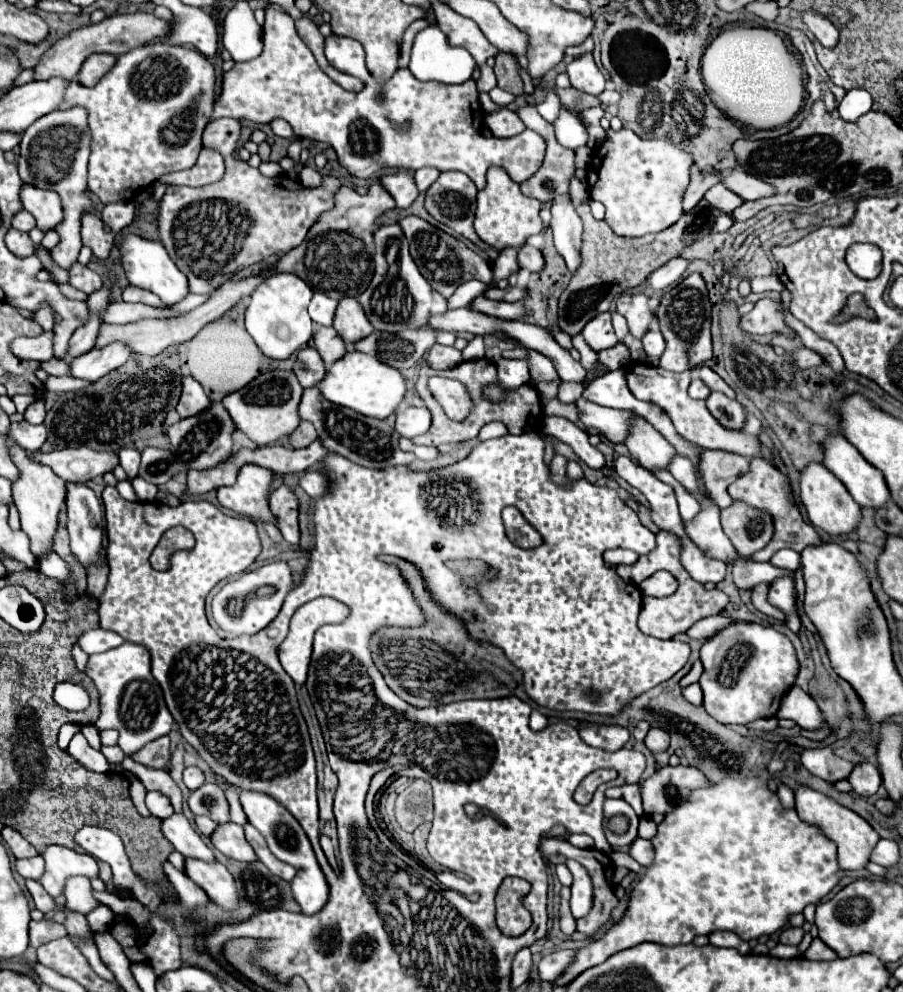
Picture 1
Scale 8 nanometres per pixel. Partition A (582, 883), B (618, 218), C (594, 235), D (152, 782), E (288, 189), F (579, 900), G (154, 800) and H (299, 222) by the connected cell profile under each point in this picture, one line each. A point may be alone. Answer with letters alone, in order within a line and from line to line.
A F
B
C
D
E H
G

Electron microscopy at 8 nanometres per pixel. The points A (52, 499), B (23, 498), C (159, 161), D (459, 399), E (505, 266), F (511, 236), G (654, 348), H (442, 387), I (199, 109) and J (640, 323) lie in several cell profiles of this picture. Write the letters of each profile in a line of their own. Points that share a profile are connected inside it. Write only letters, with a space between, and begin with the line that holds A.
A B
C I
D H
E
F
G
J

